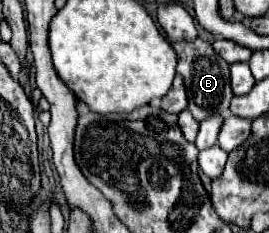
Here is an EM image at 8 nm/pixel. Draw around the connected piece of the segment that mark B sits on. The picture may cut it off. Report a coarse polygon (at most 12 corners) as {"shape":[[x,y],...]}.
{"shape":[[209,41],[173,43],[197,121],[225,115],[229,65]]}

